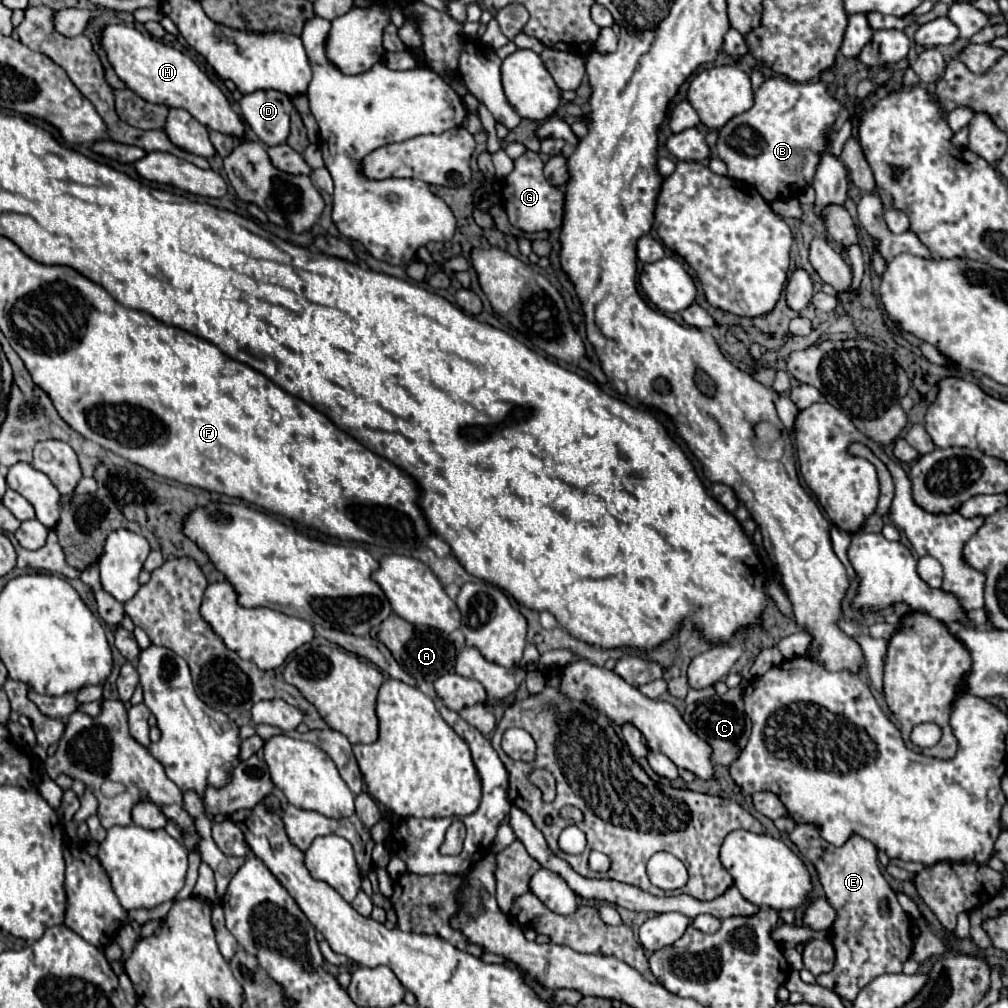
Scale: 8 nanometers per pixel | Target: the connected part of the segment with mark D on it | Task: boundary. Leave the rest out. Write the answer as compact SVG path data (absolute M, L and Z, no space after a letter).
M259 89L243 95L239 101L247 125L269 147L285 143L289 137L289 115L293 111L291 97L275 89Z

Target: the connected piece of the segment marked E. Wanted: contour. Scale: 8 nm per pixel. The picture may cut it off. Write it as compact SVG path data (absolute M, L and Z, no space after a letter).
M797 825L795 831L789 835L789 839L797 845L799 853L815 867L815 871L819 875L819 881L823 885L825 897L837 913L837 919L829 929L829 941L833 943L833 949L835 949L835 965L833 965L831 973L821 973L817 977L817 983L821 987L827 987L827 989L835 991L845 1001L855 1001L857 993L867 983L871 983L875 977L879 977L883 973L901 973L903 963L911 955L913 919L901 909L895 891L883 879L883 875L879 871L879 861L877 861L877 849L871 841L867 841L859 835L853 835L843 847L835 847L835 845L823 841L819 837L817 829L811 827L811 825Z

